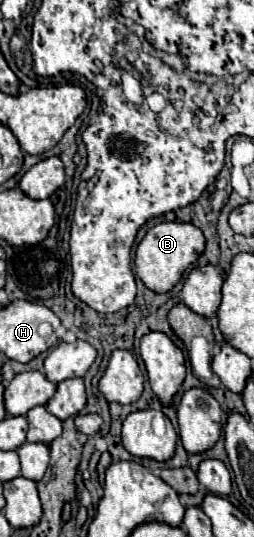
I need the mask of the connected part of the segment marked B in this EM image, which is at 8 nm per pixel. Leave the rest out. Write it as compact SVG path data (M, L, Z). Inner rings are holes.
M162 220L148 228L146 236L136 248L136 274L154 292L168 292L184 274L184 270L198 260L204 250L204 234L192 222Z

